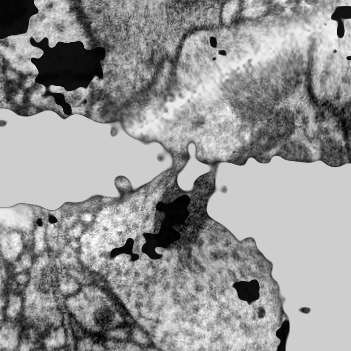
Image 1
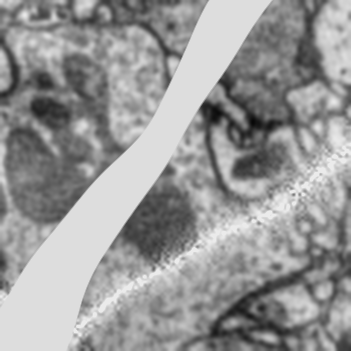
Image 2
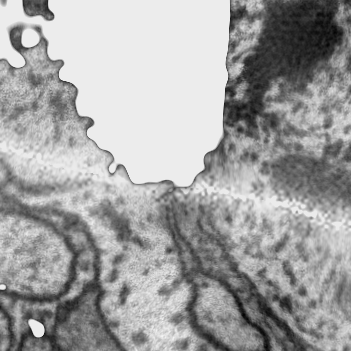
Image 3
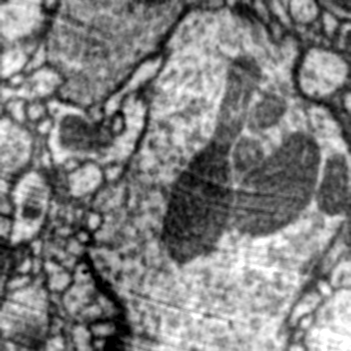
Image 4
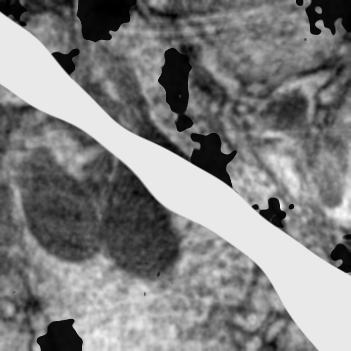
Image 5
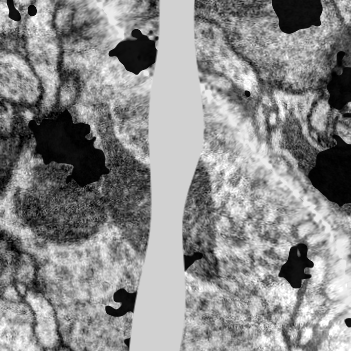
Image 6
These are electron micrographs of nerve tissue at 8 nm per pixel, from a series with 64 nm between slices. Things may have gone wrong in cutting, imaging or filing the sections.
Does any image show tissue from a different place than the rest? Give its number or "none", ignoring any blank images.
3

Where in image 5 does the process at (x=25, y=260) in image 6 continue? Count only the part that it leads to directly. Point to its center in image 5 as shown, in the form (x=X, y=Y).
(x=13, y=285)

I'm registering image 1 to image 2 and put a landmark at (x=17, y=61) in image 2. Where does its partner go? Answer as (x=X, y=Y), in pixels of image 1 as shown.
(x=296, y=60)

